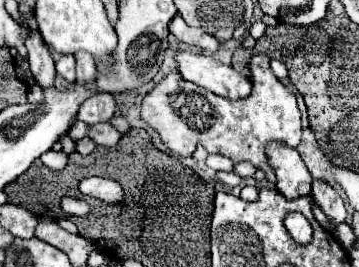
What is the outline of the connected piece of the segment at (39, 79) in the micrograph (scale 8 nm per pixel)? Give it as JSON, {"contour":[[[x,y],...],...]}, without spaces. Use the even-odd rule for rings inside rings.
{"contour":[[[26,21],[22,25],[28,29],[28,37],[26,37],[24,45],[28,49],[28,63],[30,63],[32,75],[40,87],[52,87],[56,69],[54,69],[54,59],[50,55],[50,49],[46,47],[46,43],[38,31],[30,29],[30,25]]]}

